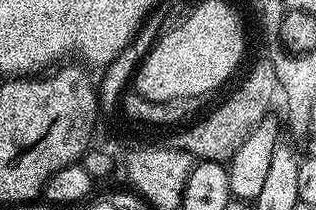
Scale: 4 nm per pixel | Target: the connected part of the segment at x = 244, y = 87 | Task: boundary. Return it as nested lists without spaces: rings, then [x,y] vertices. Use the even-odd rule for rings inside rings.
[[[271,60],[256,62],[248,70],[248,75],[240,82],[240,87],[225,100],[221,106],[216,106],[201,122],[196,122],[192,127],[181,129],[184,135],[184,150],[191,154],[193,159],[201,162],[214,161],[227,164],[231,162],[234,152],[242,148],[246,136],[258,128],[260,121],[269,117],[272,101],[277,101],[280,81],[274,72]]]

